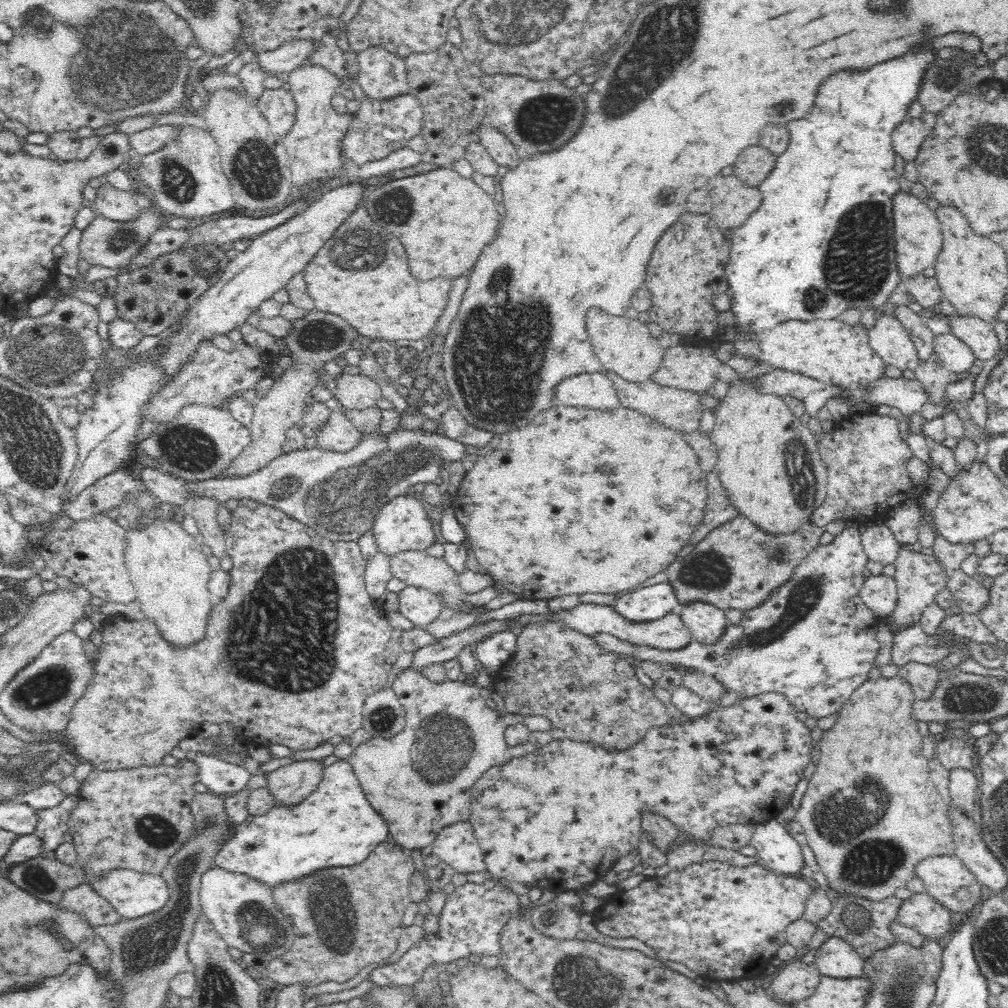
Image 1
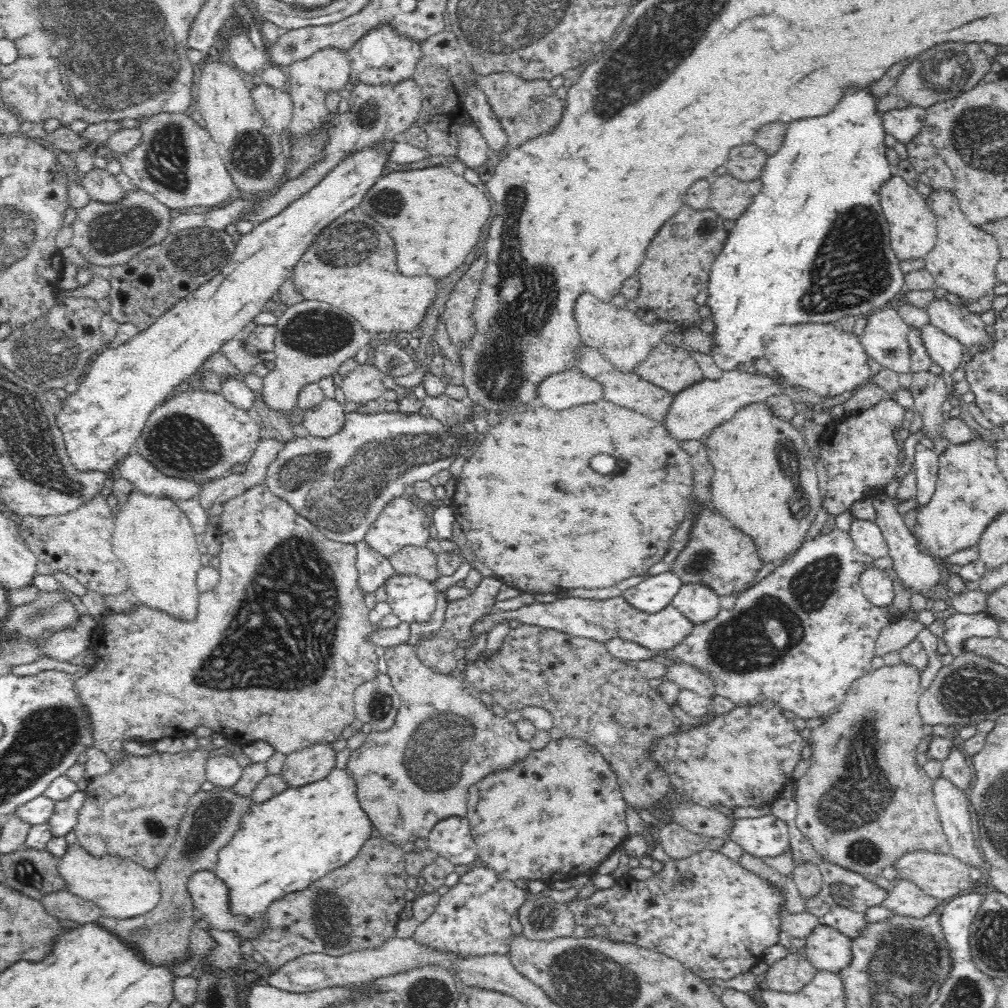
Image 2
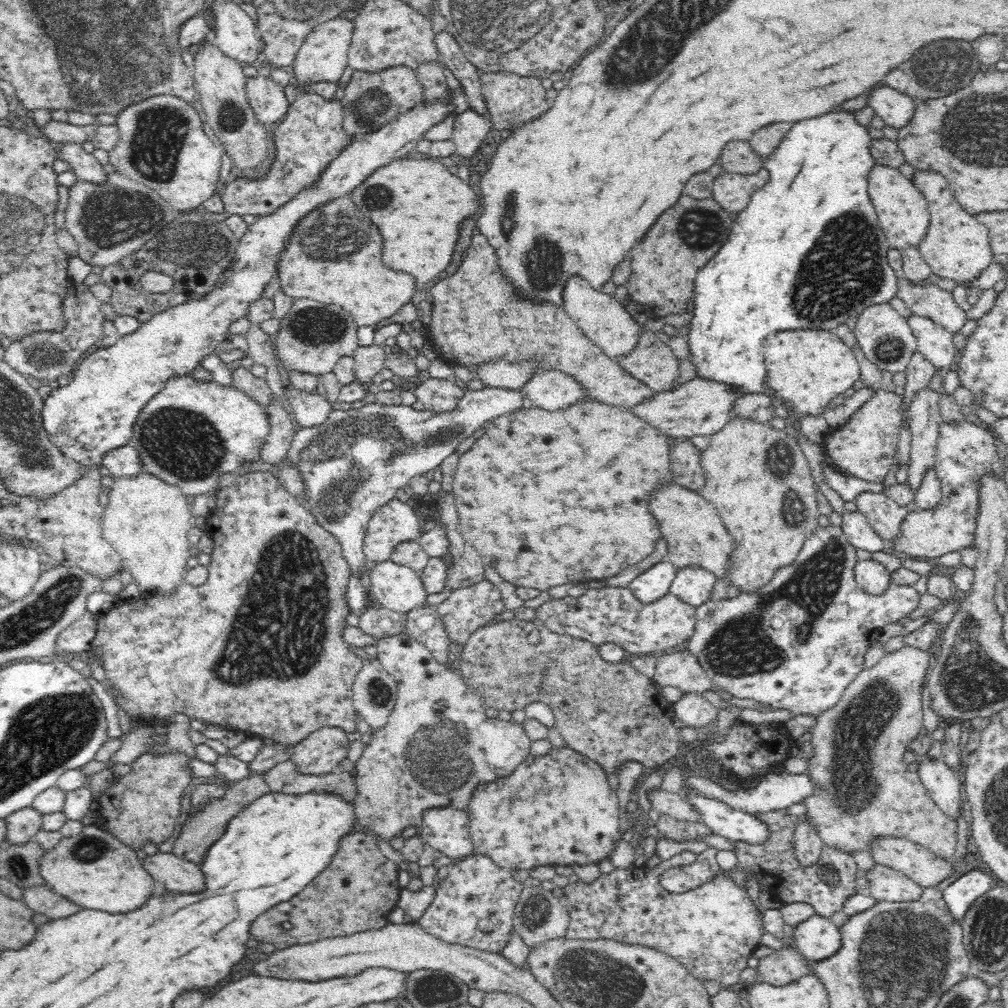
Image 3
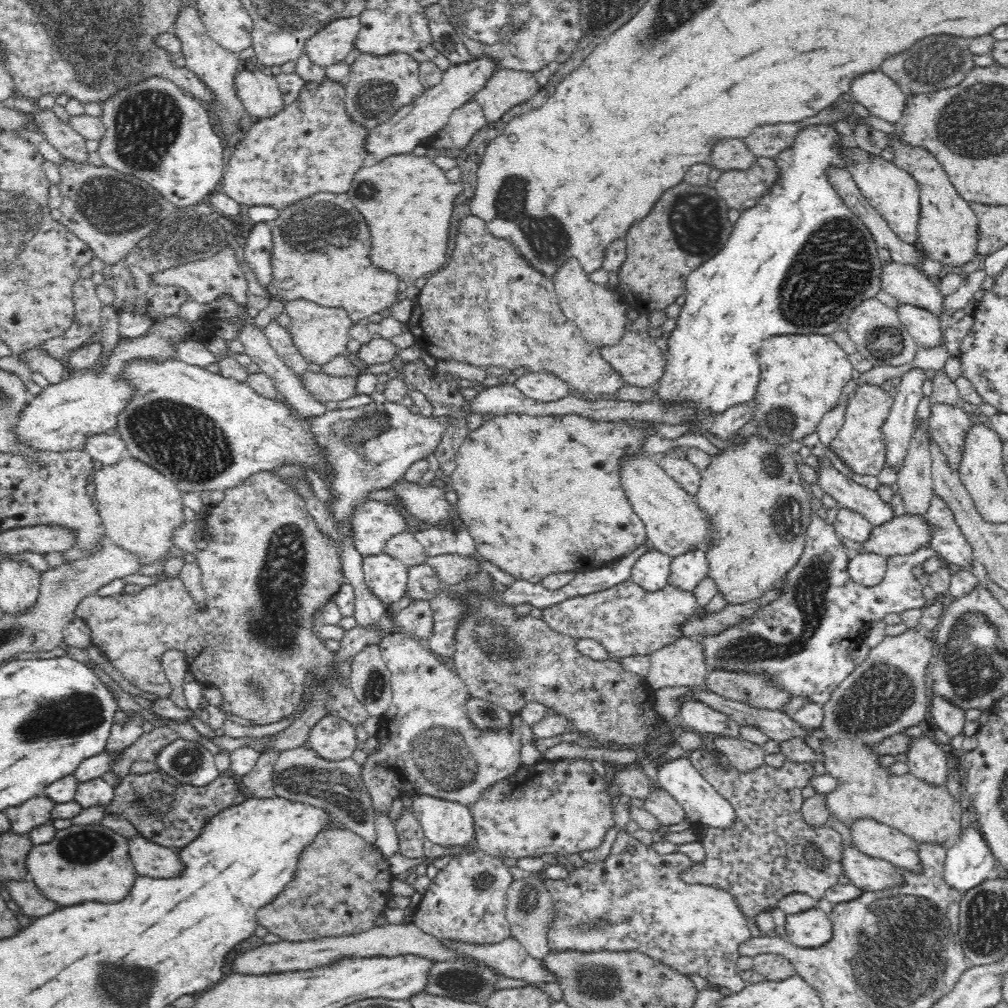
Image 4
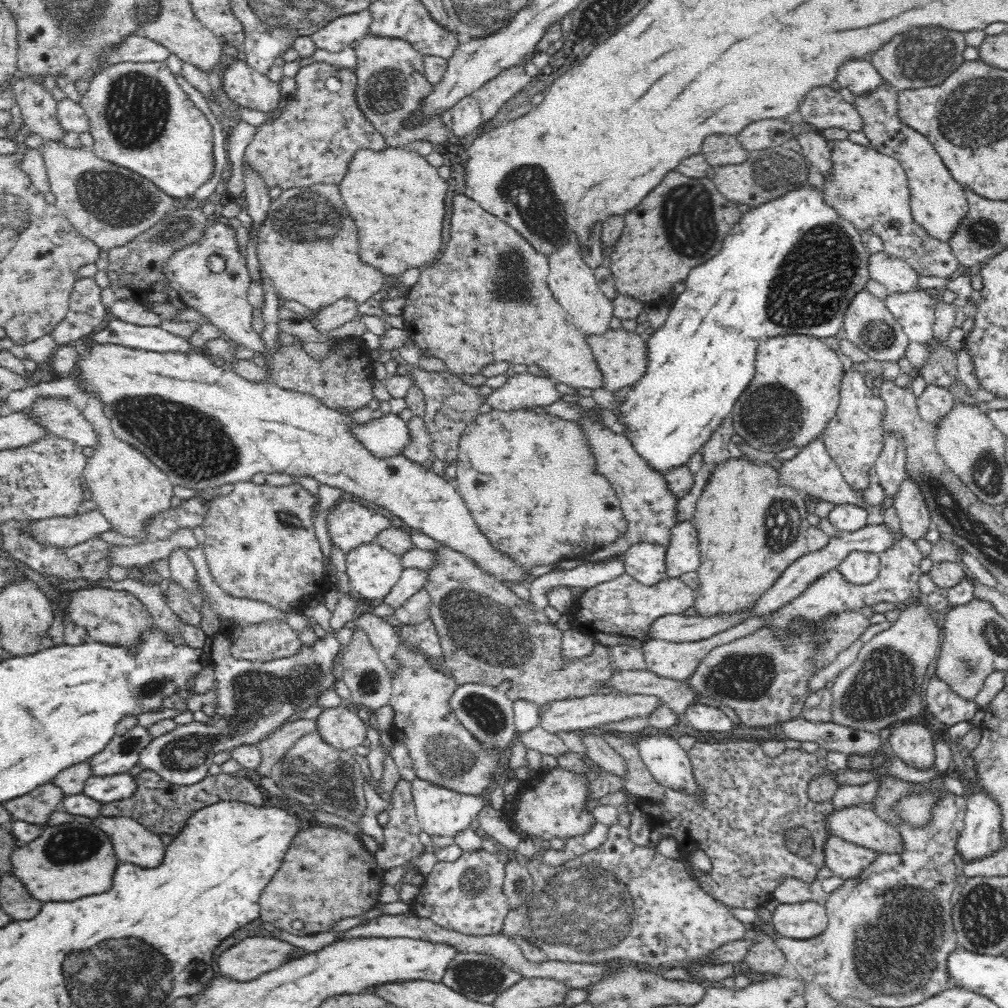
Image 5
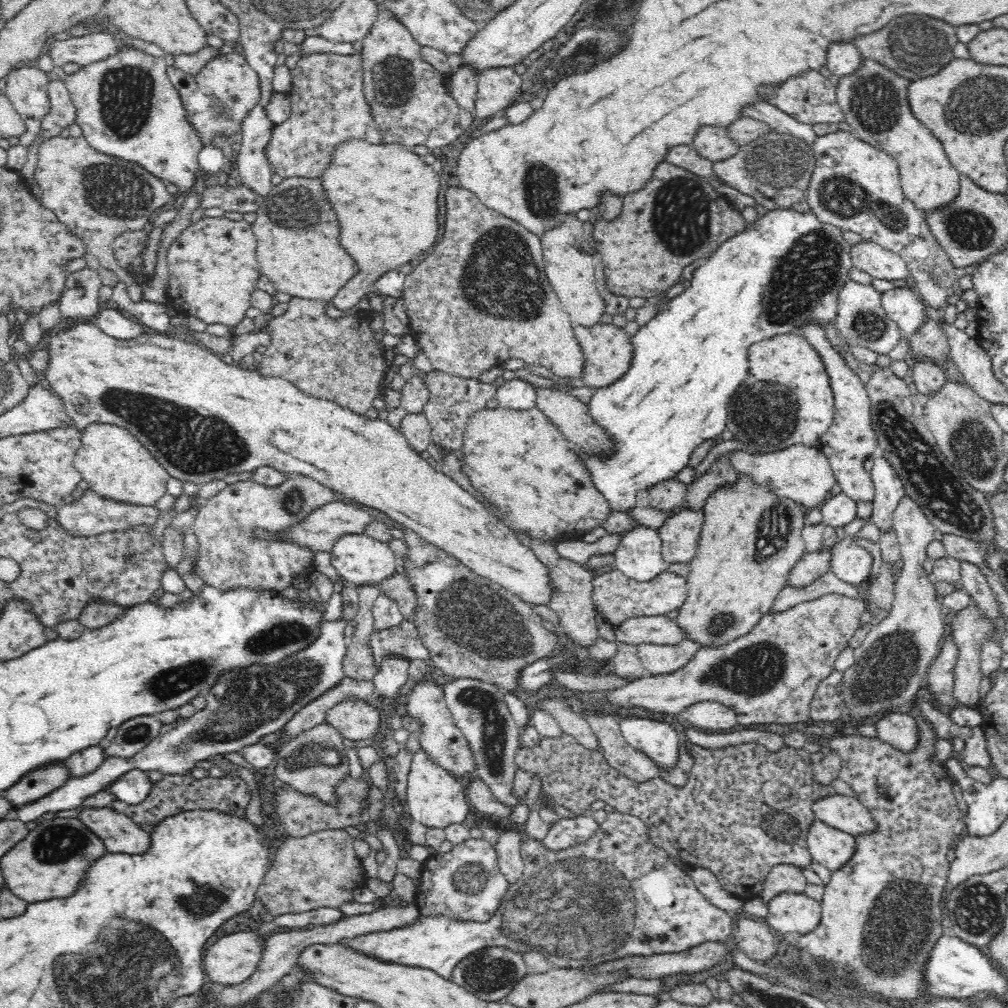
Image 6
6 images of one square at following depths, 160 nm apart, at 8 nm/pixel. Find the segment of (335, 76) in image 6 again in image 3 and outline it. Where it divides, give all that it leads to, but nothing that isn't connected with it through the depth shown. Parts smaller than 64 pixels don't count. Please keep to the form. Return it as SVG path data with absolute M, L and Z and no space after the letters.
M298 90L295 101L289 106L285 117L275 126L270 128L274 141L274 160L268 166L266 174L260 178L244 179L233 175L221 190L223 208L226 216L266 216L272 214L282 204L290 202L294 196L310 184L316 183L320 176L326 171L326 167L341 153L346 145L349 145L354 138L344 133L343 126L344 105L334 99L325 100L322 96L311 91L302 93Z

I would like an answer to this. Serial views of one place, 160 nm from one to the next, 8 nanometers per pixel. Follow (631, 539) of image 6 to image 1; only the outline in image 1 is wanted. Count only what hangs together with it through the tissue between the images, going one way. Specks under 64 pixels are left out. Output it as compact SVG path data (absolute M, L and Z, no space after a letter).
M670 583L636 588L617 596L613 602L614 610L630 623L658 620L672 613L674 606L678 606L678 599Z

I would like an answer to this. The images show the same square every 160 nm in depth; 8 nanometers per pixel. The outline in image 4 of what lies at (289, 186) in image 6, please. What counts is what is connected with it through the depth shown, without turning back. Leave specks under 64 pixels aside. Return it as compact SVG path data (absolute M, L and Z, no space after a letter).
M319 192L308 199L296 202L283 210L272 222L273 247L271 250L272 283L275 296L290 301L310 300L320 306L341 308L348 311L354 324L360 320L380 314L398 302L398 294L404 288L402 280L394 273L384 274L381 267L370 262L370 228L360 212L352 206L347 193Z

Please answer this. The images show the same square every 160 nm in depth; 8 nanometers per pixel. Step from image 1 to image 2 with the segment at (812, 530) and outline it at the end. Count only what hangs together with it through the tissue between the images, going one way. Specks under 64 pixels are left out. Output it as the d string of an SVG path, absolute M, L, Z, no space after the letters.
M700 508L696 517L687 547L673 559L670 570L674 575L680 578L683 585L706 585L719 597L731 594L738 596L753 587L756 584L754 579L766 565L759 556L756 543L721 514Z

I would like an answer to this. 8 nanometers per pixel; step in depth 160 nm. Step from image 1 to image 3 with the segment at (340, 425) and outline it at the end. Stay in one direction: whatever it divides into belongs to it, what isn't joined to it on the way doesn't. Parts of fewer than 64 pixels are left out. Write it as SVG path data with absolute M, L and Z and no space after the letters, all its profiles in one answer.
M294 388L285 390L292 405L292 411L301 427L316 427L329 420L333 409L331 404L319 394L305 394Z

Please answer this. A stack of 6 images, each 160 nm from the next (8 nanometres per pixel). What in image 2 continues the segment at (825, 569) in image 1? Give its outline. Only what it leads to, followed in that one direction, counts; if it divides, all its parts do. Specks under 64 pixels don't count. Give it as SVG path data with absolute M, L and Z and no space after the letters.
M834 529L829 534L819 534L814 540L807 541L781 566L777 567L773 572L764 577L760 582L750 587L747 591L740 593L737 596L735 606L732 610L722 609L718 614L708 622L701 625L694 625L692 632L674 648L666 651L655 651L640 646L635 642L624 640L622 638L612 638L604 642L605 648L610 652L610 655L622 661L646 661L653 660L658 657L664 657L668 660L680 660L681 663L689 664L696 667L703 673L712 678L715 685L715 694L724 696L734 703L752 703L769 700L781 706L784 710L790 710L797 714L799 718L804 718L806 721L809 718L823 718L828 716L837 707L843 704L844 697L849 691L849 686L867 672L872 671L870 663L876 656L876 639L879 637L880 631L890 625L895 619L891 619L888 607L880 608L874 606L864 596L861 591L859 576L866 565L864 560L867 556L863 555L854 544L850 533L841 529Z

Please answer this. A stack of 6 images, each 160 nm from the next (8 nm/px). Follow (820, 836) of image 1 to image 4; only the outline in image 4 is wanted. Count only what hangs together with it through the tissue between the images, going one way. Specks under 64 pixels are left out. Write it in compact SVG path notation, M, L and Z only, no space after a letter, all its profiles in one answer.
M918 628L917 630L908 629L900 636L886 635L884 640L876 648L870 650L870 654L868 654L868 658L864 660L864 662L857 664L855 669L852 671L852 674L845 681L842 681L838 688L833 692L833 695L830 697L830 700L823 706L824 718L821 724L821 746L823 749L823 765L825 768L826 775L830 775L836 779L836 788L829 792L824 796L824 801L826 801L826 807L828 807L828 814L830 821L838 820L844 826L851 829L851 824L854 821L860 819L872 819L876 822L886 824L886 826L892 827L904 834L910 836L910 838L914 839L918 844L919 843L928 843L928 844L936 844L940 845L940 847L944 847L944 849L948 850L951 846L954 846L959 841L961 834L963 832L962 825L960 824L961 818L961 808L960 803L958 803L947 791L947 787L928 787L928 784L918 780L914 775L907 774L896 774L892 771L892 767L882 766L880 765L879 758L884 754L878 754L873 750L873 748L881 743L884 739L887 739L889 736L897 735L900 733L904 733L907 728L911 726L916 726L926 718L926 710L928 710L928 690L926 690L926 681L924 678L926 676L926 666L928 666L933 659L933 647L935 643L934 640L928 640L924 635L924 632Z

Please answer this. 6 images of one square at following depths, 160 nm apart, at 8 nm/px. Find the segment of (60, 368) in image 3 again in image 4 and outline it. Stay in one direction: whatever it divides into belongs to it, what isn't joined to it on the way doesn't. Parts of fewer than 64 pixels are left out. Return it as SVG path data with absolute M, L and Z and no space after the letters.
M82 276L74 283L73 286L73 296L72 300L74 303L74 320L70 325L70 328L64 332L62 336L57 336L56 338L46 340L38 346L38 349L46 351L50 357L61 360L66 363L70 352L78 352L78 348L83 346L94 336L96 333L100 333L101 330L101 312L103 309L102 303L96 295L96 285L90 278L84 278Z

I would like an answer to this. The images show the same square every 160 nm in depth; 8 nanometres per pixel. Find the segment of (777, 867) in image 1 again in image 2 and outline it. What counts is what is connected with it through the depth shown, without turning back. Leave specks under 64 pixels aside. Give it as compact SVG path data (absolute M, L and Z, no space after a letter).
M762 815L756 818L733 819L731 840L740 844L744 852L759 858L776 858L790 852L790 834L784 821L774 815Z

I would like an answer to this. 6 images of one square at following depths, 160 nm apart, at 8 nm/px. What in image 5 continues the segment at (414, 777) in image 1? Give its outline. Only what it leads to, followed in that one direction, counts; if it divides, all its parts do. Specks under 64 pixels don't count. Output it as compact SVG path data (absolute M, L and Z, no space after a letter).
M399 644L395 651L398 670L391 676L391 699L389 705L393 710L391 727L388 729L394 742L403 743L412 759L412 769L416 777L464 795L478 796L485 792L494 778L497 778L507 767L510 748L488 748L484 746L452 713L450 697L458 688L454 678L448 677L431 667L426 655Z

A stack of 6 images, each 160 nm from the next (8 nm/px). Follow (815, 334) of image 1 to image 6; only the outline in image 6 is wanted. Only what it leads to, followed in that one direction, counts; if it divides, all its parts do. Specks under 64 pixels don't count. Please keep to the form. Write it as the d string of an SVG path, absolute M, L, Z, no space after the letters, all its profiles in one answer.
M778 334L770 340L762 340L762 344L752 344L748 348L748 360L750 374L729 404L727 428L733 439L761 453L780 452L794 444L818 446L820 438L833 424L835 401L830 375L816 349L800 334Z

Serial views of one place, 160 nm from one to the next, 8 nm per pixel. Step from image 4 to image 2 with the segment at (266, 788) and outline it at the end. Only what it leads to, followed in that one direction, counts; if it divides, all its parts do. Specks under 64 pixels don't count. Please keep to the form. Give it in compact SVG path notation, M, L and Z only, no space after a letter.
M228 788L196 791L186 806L175 841L170 845L164 862L154 872L161 887L160 903L143 916L128 919L104 916L96 924L109 934L116 935L126 947L136 951L142 961L154 967L171 968L188 961L191 930L200 920L192 895L188 892L188 882L196 872L215 871L221 848L230 842L238 830L242 814L253 803L251 797L240 797Z

